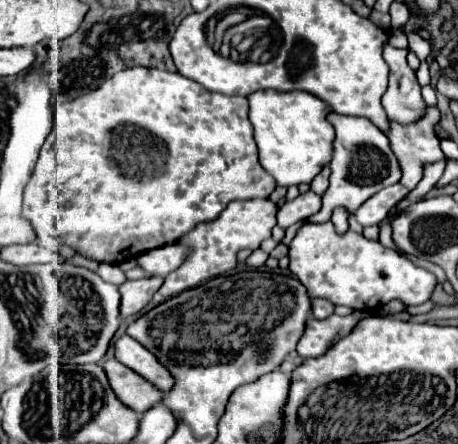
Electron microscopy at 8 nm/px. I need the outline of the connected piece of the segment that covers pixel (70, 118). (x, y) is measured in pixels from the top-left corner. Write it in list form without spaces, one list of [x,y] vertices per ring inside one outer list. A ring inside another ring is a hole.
[[[131,67],[125,71],[115,73],[109,81],[105,81],[93,93],[81,95],[67,103],[57,103],[55,107],[55,139],[47,139],[37,167],[25,187],[23,197],[23,217],[33,223],[37,231],[47,231],[55,237],[59,245],[67,245],[75,249],[75,253],[99,261],[119,265],[127,259],[139,257],[145,251],[157,249],[167,243],[179,241],[185,233],[195,229],[199,223],[215,221],[217,215],[235,199],[255,199],[255,197],[269,197],[275,189],[273,177],[261,167],[257,159],[257,145],[253,139],[253,125],[249,121],[249,101],[247,97],[229,97],[221,93],[211,93],[203,89],[197,81],[183,77],[181,73],[169,73],[161,69],[145,69],[145,67]]]

